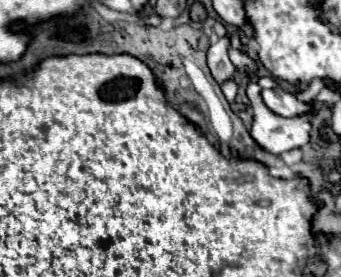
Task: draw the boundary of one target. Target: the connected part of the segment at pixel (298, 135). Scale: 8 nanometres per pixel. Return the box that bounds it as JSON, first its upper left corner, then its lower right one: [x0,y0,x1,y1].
[250,108,310,154]

